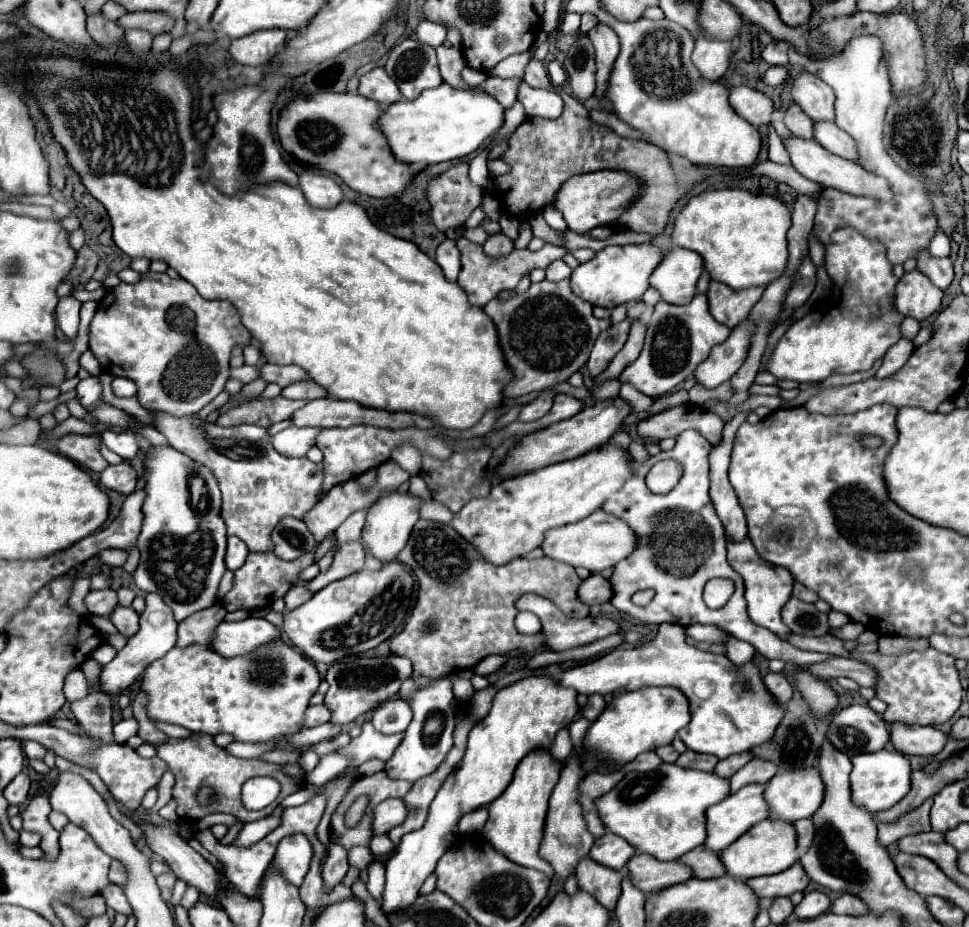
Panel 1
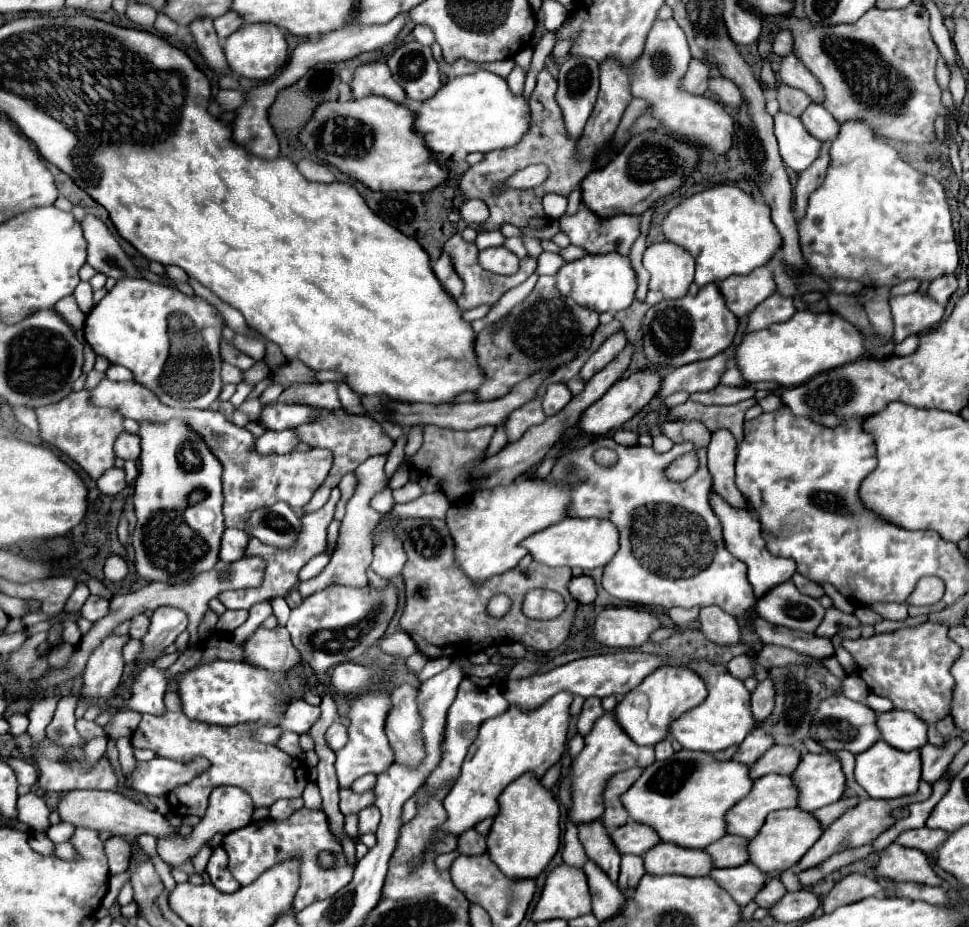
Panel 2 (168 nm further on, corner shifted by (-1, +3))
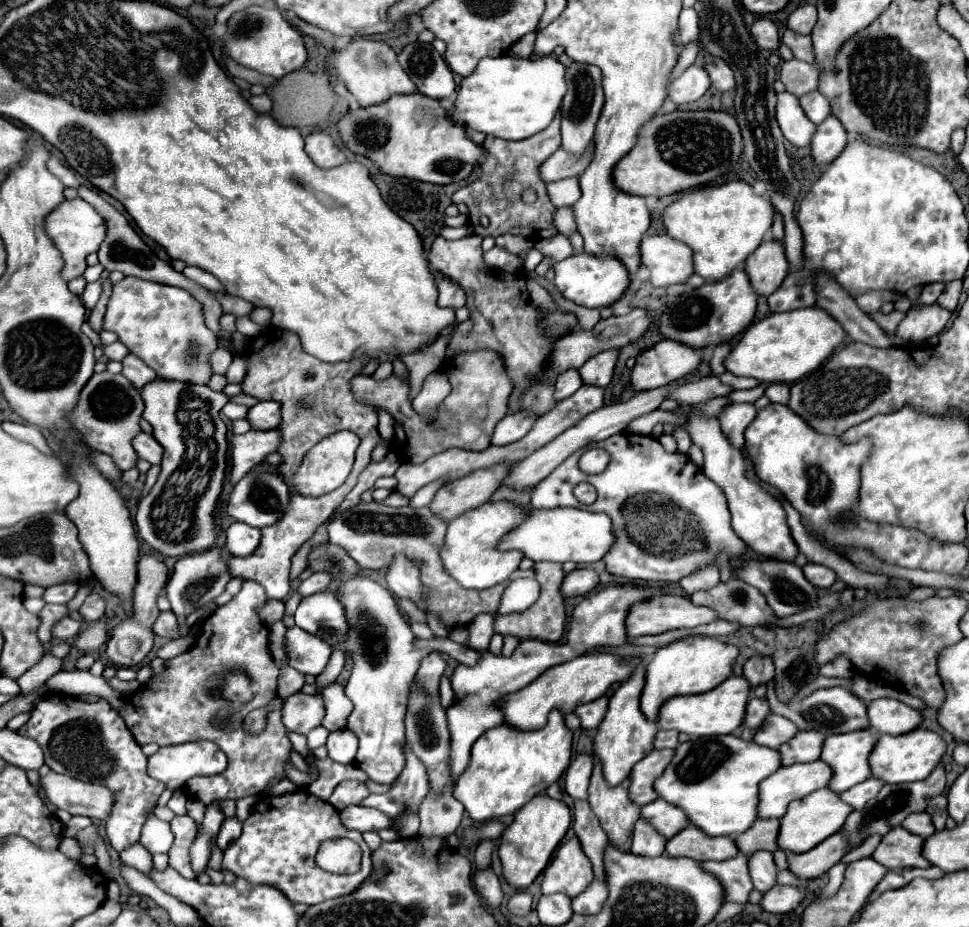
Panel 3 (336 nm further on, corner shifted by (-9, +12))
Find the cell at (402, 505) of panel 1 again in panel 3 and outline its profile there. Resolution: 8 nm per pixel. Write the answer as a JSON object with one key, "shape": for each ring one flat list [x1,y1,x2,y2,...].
{"shape":[[398,555,394,563,386,569,386,585,388,589,402,599,408,599,416,605,424,601,424,591,420,583,418,567,404,555]]}

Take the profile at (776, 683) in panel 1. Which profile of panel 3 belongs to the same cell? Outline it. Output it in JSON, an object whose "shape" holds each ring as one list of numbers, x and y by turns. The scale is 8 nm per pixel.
{"shape":[[752,697,746,705,746,713,744,713,744,723,740,729,744,727,760,727,766,719,766,715,770,713,770,707,768,707,768,701,766,699,756,699]]}

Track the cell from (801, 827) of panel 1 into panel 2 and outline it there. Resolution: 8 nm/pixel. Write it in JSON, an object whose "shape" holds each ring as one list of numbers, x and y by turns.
{"shape":[[846,798,846,800,838,800,838,802,830,804,830,806,824,806,824,808,816,810,816,812,812,812,812,814,816,816,816,820,820,822,822,828,828,828,834,820,840,818,840,814,842,814,844,810,848,810,848,808,856,806,856,804,858,804,858,798]]}

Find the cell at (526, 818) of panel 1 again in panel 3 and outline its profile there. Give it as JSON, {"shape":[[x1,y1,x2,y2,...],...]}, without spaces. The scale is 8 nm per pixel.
{"shape":[[538,795,530,803,526,803,514,817,512,825,500,837,498,857,502,863,502,877,516,891,528,889,528,885,540,875,540,871,548,865,554,849,566,835,570,827,570,811,562,801,554,801,550,797]]}

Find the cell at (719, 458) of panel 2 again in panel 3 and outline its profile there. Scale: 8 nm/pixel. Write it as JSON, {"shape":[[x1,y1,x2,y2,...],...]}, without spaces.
{"shape":[[728,403,726,409,722,409,718,421,728,437,728,441,736,447,744,447,744,429,750,425,750,421,756,417,756,407,754,403]]}

